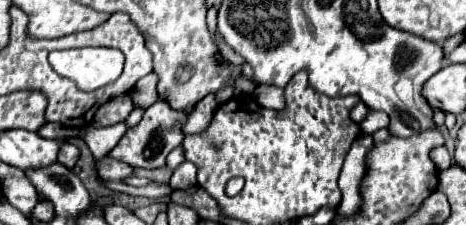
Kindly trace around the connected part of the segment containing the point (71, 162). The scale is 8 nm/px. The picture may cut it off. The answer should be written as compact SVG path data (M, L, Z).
M64 143L64 147L62 147L60 153L58 153L58 161L60 161L62 165L66 165L68 169L72 169L72 167L76 165L76 161L78 161L78 155L80 155L80 151L78 151L76 145Z

